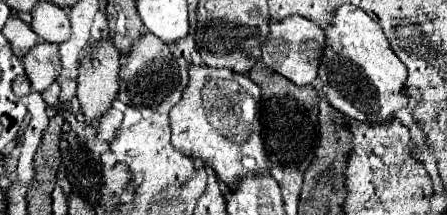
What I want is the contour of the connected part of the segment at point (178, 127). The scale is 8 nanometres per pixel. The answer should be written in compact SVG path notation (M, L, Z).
M191 66L189 68L189 86L183 90L183 98L179 104L171 108L171 144L181 150L189 158L199 158L207 166L213 168L213 172L233 190L239 180L247 176L259 176L259 174L271 174L269 156L265 152L265 144L261 138L249 138L245 146L237 146L237 142L229 142L229 138L221 138L213 126L209 126L209 118L205 118L205 110L201 110L201 86L205 82L213 82L213 78L229 78L229 82L241 82L241 86L255 86L253 80L249 80L243 74L231 72L231 70L217 70L209 66Z

